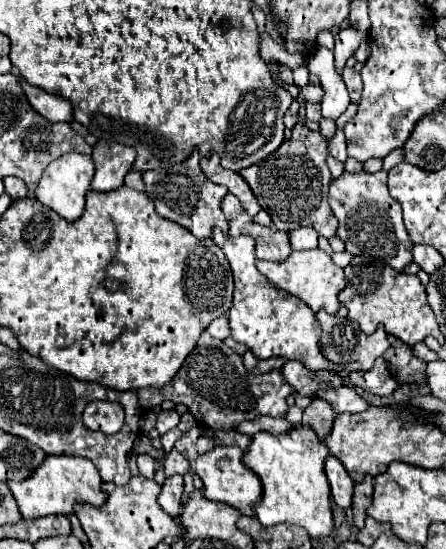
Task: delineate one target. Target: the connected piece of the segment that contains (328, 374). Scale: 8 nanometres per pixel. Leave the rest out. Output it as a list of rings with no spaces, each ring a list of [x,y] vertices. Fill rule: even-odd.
[[[286,361],[282,367],[284,379],[304,397],[314,397],[318,391],[340,387],[342,377],[332,371],[310,371],[300,361]]]

